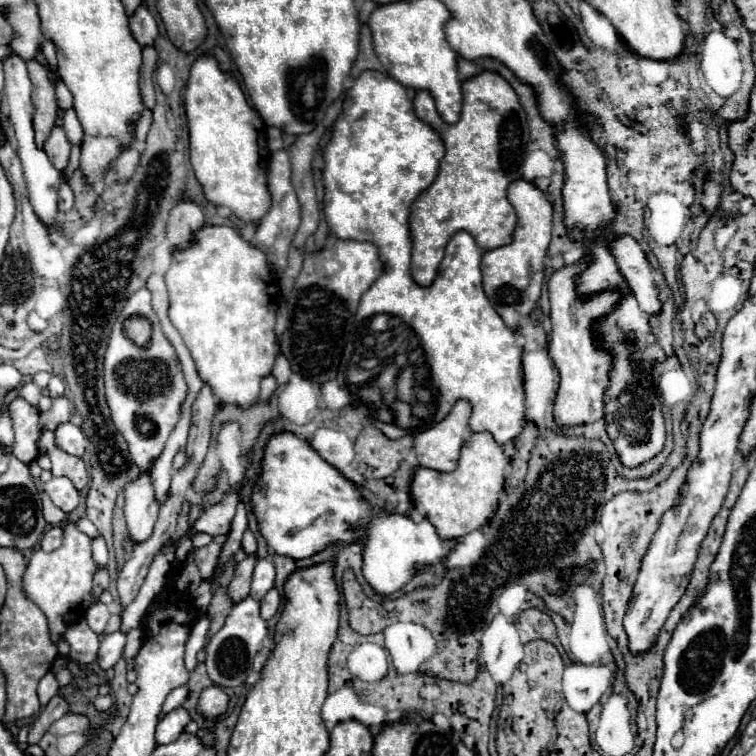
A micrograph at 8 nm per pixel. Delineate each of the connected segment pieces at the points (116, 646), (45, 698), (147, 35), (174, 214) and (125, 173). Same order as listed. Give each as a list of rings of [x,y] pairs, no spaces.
[[[115,631],[105,635],[105,639],[101,641],[101,649],[99,649],[99,667],[101,669],[111,669],[123,655],[123,647],[125,647],[125,633],[123,631]]]
[[[49,671],[41,681],[39,681],[39,701],[41,705],[45,707],[49,703],[49,699],[59,691],[59,685],[57,685],[57,679],[55,675]]]
[[[145,5],[137,7],[137,11],[129,17],[129,29],[141,45],[153,45],[157,37],[157,23]]]
[[[179,201],[169,215],[167,223],[167,239],[175,249],[187,249],[195,231],[199,231],[205,223],[203,211],[191,201]]]
[[[125,149],[125,151],[119,155],[119,159],[115,161],[113,171],[117,171],[119,177],[121,177],[121,181],[125,183],[125,181],[131,177],[131,173],[135,171],[137,163],[139,163],[139,153],[137,153],[135,149]]]

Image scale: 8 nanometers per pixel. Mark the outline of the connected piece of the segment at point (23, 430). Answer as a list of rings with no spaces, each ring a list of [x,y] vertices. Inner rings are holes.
[[[17,397],[9,405],[9,411],[13,415],[13,431],[15,431],[13,455],[23,463],[31,463],[39,455],[39,447],[37,447],[37,439],[41,433],[39,411],[21,397]]]

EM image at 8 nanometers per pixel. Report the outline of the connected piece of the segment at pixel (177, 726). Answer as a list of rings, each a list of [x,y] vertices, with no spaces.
[[[179,707],[179,709],[167,713],[167,715],[157,723],[155,741],[157,741],[159,745],[165,745],[165,743],[175,741],[175,739],[183,733],[183,729],[185,729],[187,723],[189,723],[189,713],[187,713],[183,707]]]

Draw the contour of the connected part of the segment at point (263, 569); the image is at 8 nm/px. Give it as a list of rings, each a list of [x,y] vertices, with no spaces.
[[[269,557],[259,559],[255,565],[255,573],[253,573],[253,583],[251,583],[251,597],[255,599],[263,599],[263,595],[273,587],[275,581],[275,567],[273,561]]]

